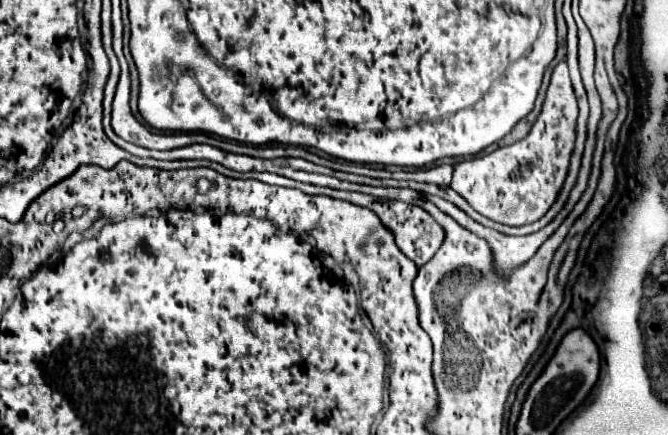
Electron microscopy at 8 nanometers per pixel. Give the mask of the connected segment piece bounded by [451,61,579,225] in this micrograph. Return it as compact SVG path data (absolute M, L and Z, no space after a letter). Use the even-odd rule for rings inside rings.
M561 61L551 75L547 99L531 133L489 155L465 159L455 165L451 187L471 203L471 207L505 225L527 225L539 221L555 203L569 173L569 161L575 149L577 127L577 97L569 79L567 63Z

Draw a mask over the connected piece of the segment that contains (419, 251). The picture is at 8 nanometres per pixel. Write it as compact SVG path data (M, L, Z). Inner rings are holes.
M253 173L253 179L259 179L259 181L267 183L267 185L297 187L299 191L309 193L309 195L327 195L327 197L333 197L333 199L343 199L343 201L349 201L349 203L353 203L353 205L371 209L373 213L377 213L377 217L383 221L383 225L395 235L397 247L399 247L417 267L423 267L423 265L437 253L437 249L441 247L441 243L445 241L445 231L441 229L441 225L439 225L425 209L415 207L415 205L407 205L407 203L403 203L403 201L381 201L381 199L375 199L375 197L365 195L365 193L345 193L345 191L337 191L337 189L329 189L329 187L319 187L319 185L309 185L309 183L297 183L297 181L291 181L291 179L273 175L273 173Z

